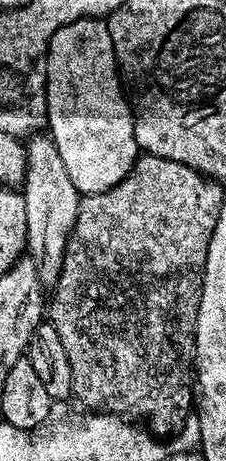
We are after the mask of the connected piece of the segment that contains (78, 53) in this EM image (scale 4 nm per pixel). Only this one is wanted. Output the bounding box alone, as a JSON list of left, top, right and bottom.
[46,18,140,195]

